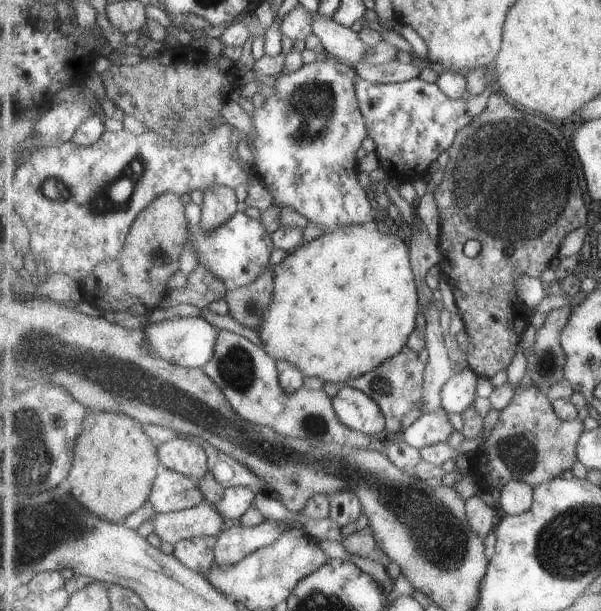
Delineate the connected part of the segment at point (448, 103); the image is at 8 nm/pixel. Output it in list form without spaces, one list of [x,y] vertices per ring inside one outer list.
[[[359,75],[357,79],[357,92],[361,101],[370,136],[376,141],[377,154],[388,177],[401,187],[404,184],[413,184],[418,179],[423,179],[430,173],[430,167],[442,157],[444,151],[449,152],[454,145],[460,130],[469,126],[478,116],[488,109],[494,93],[493,84],[486,88],[480,95],[472,95],[467,101],[463,98],[454,99],[441,88],[439,82],[427,82],[425,79],[416,78],[402,84],[378,84],[369,82]]]

